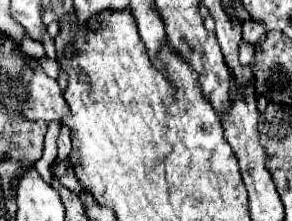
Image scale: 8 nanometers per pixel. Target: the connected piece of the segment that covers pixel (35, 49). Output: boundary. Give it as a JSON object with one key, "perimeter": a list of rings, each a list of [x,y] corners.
{"perimeter":[[[28,35],[24,36],[20,42],[20,47],[23,53],[31,58],[46,57],[43,45],[40,42],[32,40]]]}

